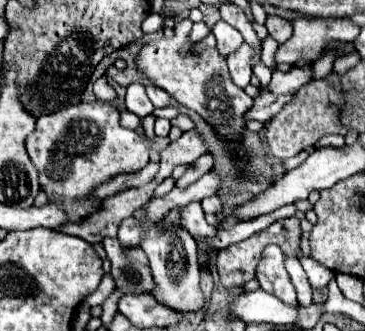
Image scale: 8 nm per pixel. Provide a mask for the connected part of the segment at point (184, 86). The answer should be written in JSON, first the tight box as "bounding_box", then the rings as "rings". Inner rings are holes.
{"bounding_box":[137,17,251,141],"rings":[[[189,17],[177,21],[172,37],[161,37],[155,43],[145,45],[137,55],[139,71],[157,87],[167,91],[179,105],[189,107],[199,113],[207,123],[211,123],[217,133],[229,141],[237,141],[245,129],[241,121],[243,113],[251,109],[251,97],[233,83],[227,67],[227,59],[217,49],[195,51],[195,45],[189,39],[193,21]],[[187,45],[187,53],[181,55],[181,47]]]}

